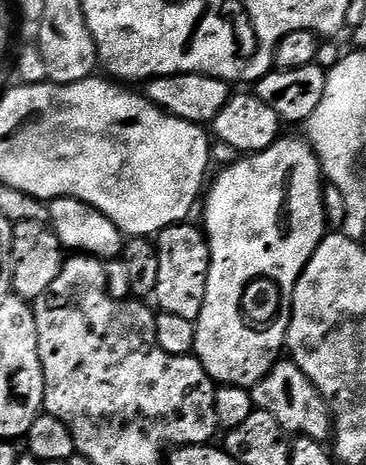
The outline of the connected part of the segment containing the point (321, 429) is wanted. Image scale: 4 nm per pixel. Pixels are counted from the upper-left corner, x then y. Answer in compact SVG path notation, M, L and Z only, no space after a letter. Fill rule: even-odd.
M291 359L277 361L271 373L265 375L251 390L252 404L257 409L264 409L283 427L285 433L296 437L309 437L324 443L333 436L334 418L328 412L324 396L317 391L314 383Z

